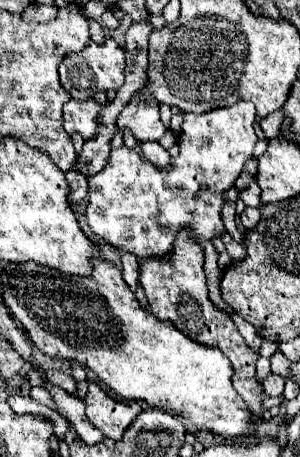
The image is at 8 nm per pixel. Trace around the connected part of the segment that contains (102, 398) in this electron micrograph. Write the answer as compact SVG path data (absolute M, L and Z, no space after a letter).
M95 382L89 384L89 392L83 402L89 422L111 440L121 440L127 426L143 410L139 404L123 404L109 398Z

